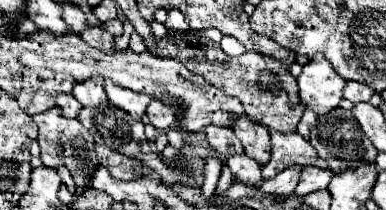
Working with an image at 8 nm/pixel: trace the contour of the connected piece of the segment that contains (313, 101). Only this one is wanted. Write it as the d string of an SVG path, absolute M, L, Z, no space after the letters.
M314 55L298 77L300 99L316 115L326 115L340 107L344 85L346 81L332 69L324 55Z

